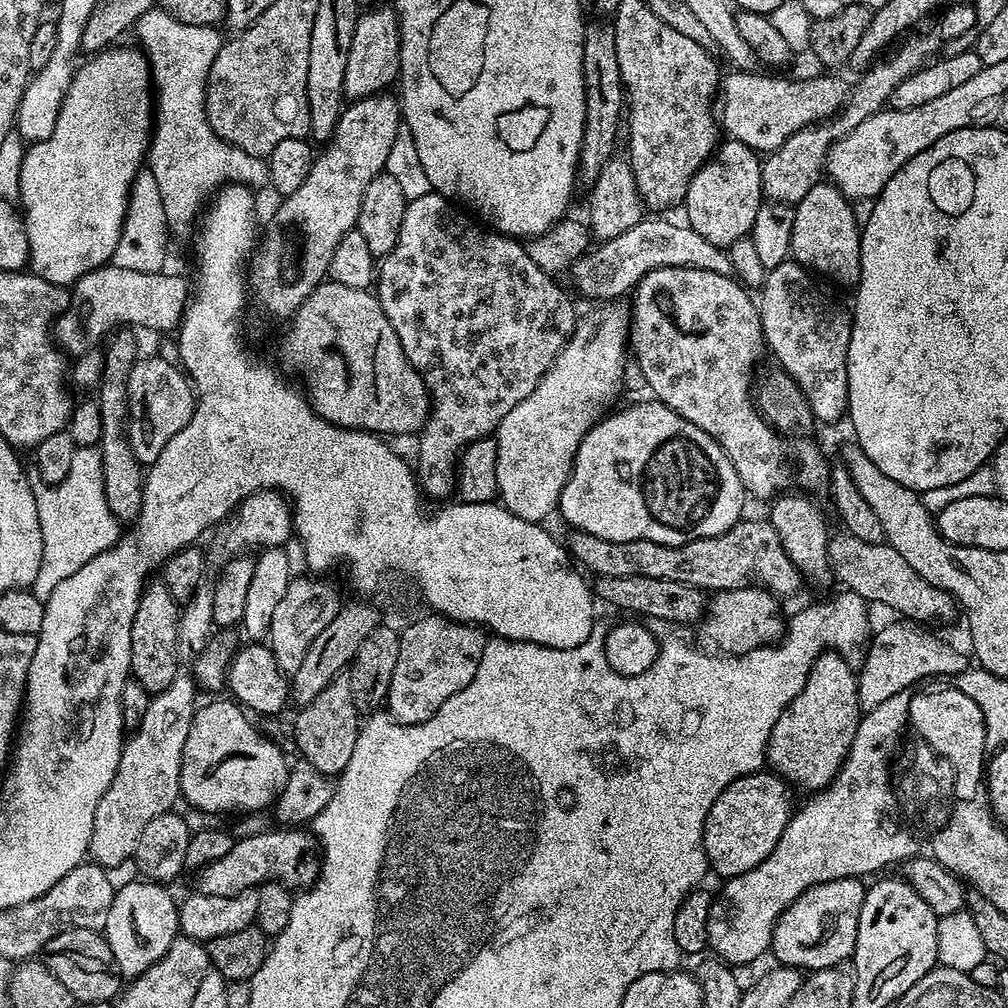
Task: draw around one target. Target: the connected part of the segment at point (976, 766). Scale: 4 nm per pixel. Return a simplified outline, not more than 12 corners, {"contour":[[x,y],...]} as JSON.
{"contour":[[957,688],[909,697],[924,744],[952,758],[962,802],[984,782],[978,704]]}

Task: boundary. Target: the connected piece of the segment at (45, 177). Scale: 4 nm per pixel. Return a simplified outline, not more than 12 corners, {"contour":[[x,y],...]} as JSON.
{"contour":[[139,47],[75,69],[29,143],[27,267],[111,261],[154,131]]}

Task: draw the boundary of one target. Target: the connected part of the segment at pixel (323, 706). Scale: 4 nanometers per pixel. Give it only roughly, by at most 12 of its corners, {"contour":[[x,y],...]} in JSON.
{"contour":[[347,675],[294,716],[296,752],[339,777],[362,727]]}

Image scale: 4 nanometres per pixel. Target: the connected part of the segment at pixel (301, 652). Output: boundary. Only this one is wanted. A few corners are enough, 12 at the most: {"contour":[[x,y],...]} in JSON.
{"contour":[[289,579],[268,631],[280,671],[302,666],[342,600],[323,579]]}

